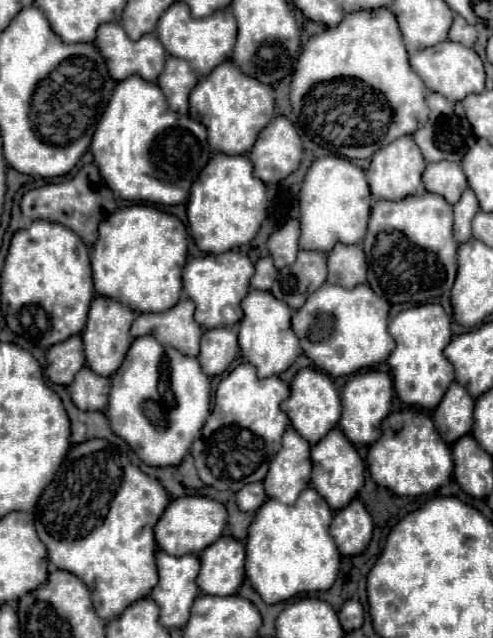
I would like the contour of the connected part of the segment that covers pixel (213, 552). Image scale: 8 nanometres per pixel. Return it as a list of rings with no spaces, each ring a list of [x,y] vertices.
[[[232,535],[220,537],[200,555],[202,569],[196,577],[196,585],[200,591],[216,597],[236,595],[244,581],[244,559],[246,547],[242,541]]]

